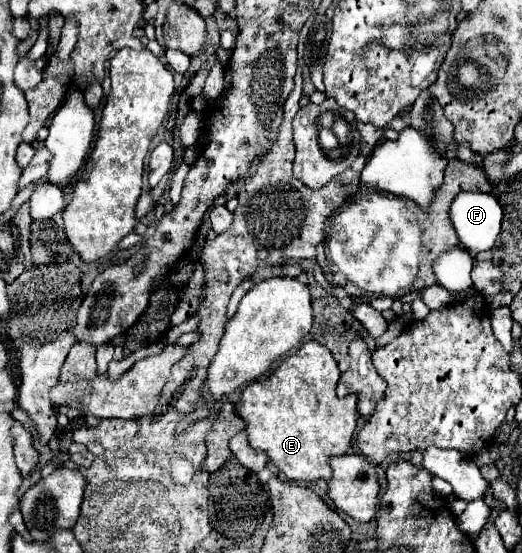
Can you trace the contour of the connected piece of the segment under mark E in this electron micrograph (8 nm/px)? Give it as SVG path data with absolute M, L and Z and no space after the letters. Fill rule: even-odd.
M308 341L294 355L286 357L274 369L274 373L264 379L264 383L250 383L236 405L238 415L248 425L246 431L250 445L254 449L264 451L268 459L292 481L308 481L308 483L320 479L328 481L332 477L330 457L346 455L352 443L352 435L356 431L356 421L358 421L358 409L356 409L358 399L354 395L338 397L336 395L338 379L340 379L340 369L332 353L316 341Z

